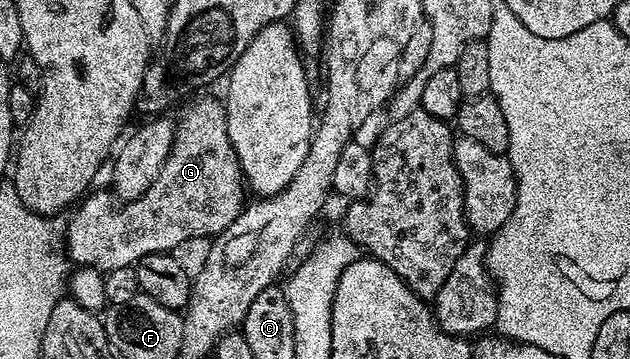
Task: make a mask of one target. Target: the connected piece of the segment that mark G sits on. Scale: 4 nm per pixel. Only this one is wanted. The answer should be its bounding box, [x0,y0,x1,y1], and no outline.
[65,94,245,274]

